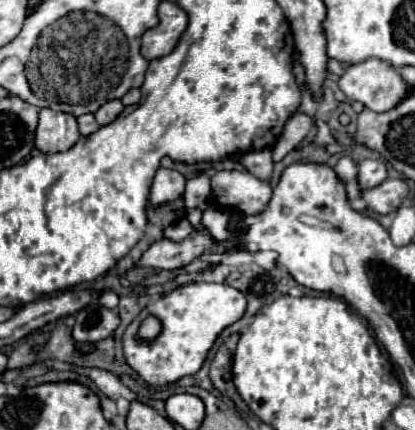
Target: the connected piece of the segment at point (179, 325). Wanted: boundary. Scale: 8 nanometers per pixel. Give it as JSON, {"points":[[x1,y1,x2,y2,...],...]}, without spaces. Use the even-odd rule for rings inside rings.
{"points":[[188,283,172,293,160,297,158,301,150,303,124,331,124,355,132,369,140,373,140,377,150,385,166,385,174,383,184,375,194,375,210,347,214,345,220,331,232,323,236,323,246,311,246,299,244,295,228,285,216,285,216,283],[152,313,162,321,162,333,158,339,154,339,150,345,144,345,134,339,138,325,142,319]]}

